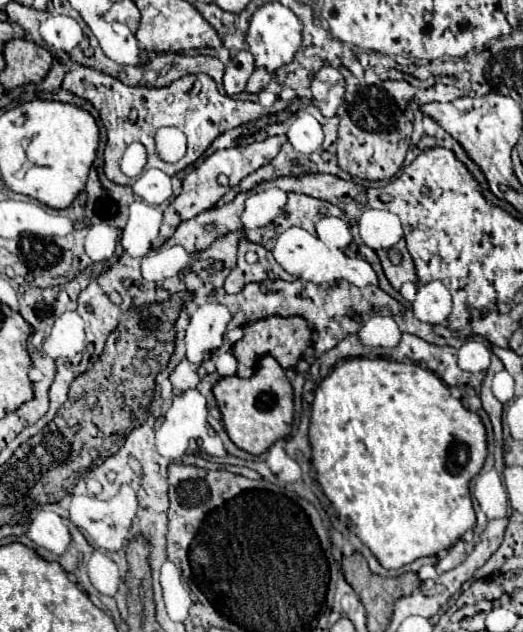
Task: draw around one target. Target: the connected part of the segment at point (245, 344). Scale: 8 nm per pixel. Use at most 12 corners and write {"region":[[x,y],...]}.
{"region":[[303,316],[249,322],[233,344],[249,378],[267,354],[285,370],[311,346]]}

